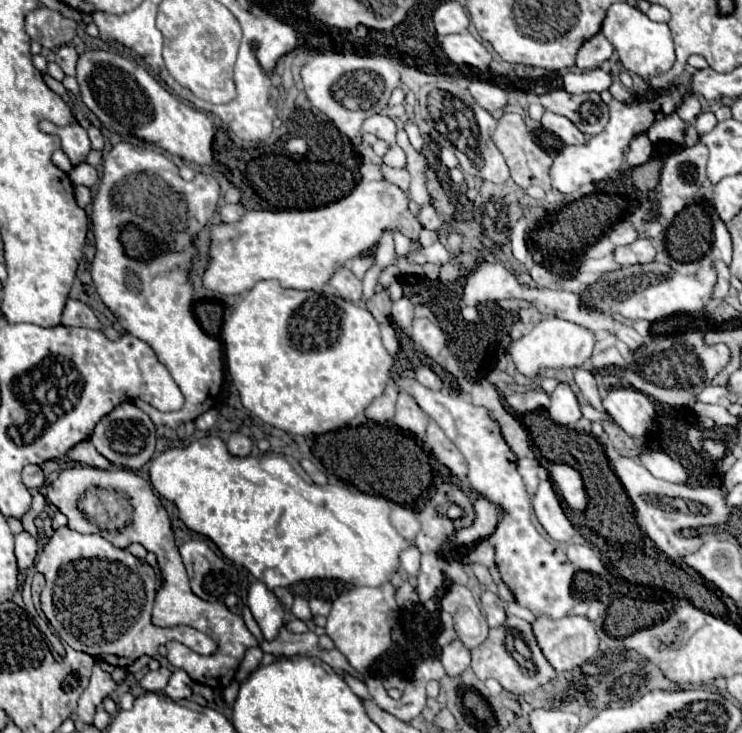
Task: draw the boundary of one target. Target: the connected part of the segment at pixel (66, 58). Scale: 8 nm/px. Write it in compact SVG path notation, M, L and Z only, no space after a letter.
M61 45L55 51L55 61L57 65L65 71L65 75L75 75L75 63L77 63L77 51L71 45Z

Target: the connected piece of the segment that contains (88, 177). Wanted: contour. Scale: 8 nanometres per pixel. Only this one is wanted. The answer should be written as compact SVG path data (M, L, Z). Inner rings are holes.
M81 163L81 165L73 167L69 171L69 177L71 177L73 183L83 183L87 187L89 187L89 183L97 183L97 179L99 179L97 169L93 165L89 165L89 163Z

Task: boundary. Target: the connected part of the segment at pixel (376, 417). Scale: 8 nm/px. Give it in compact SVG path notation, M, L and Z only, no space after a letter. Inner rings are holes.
M389 383L387 389L385 389L385 393L383 393L379 399L375 399L375 401L367 407L365 415L367 415L369 419L373 419L373 421L379 421L379 423L383 423L383 421L391 421L393 415L395 415L397 393L399 393L397 387L395 387L393 383Z

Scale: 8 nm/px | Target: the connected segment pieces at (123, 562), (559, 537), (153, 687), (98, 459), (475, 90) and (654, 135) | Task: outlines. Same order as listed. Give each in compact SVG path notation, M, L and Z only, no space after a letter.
M61 527L47 541L31 570L43 573L47 579L41 593L45 617L51 621L61 641L77 651L115 667L127 667L141 655L155 657L157 647L167 641L181 641L199 655L217 653L217 643L193 627L179 625L161 629L151 623L157 587L155 571L125 549L113 547L101 535L81 535L69 527Z
M543 481L533 497L533 509L535 509L535 515L539 519L539 523L543 525L543 529L547 531L547 535L559 543L565 543L565 541L571 541L573 535L577 533L573 529L573 525L569 523L569 519L565 517L561 505L559 505L559 499L557 499L557 493L553 491L551 483L549 481Z
M159 667L157 671L149 671L143 679L141 679L141 687L145 689L145 691L163 691L165 689L165 685L167 685L167 681L169 681L169 677L171 677L171 671L167 669L167 667Z
M81 441L79 445L75 445L71 451L69 451L69 457L81 465L91 465L91 467L99 467L99 469L109 469L111 463L101 455L97 453L97 449L91 445L91 441Z
M475 81L475 83L471 83L469 91L477 99L477 103L481 107L485 107L489 113L505 109L507 103L509 103L507 101L507 91L497 87L497 85L491 85L487 81Z
M671 113L663 121L655 121L653 127L647 131L647 137L651 139L651 143L659 143L659 141L681 143L685 137L685 123L677 113Z

